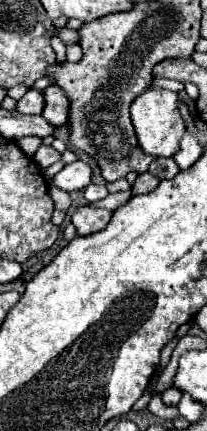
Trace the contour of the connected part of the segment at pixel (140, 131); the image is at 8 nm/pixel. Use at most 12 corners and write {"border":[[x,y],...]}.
{"border":[[147,90],[131,104],[145,154],[175,156],[185,134],[175,92]]}

